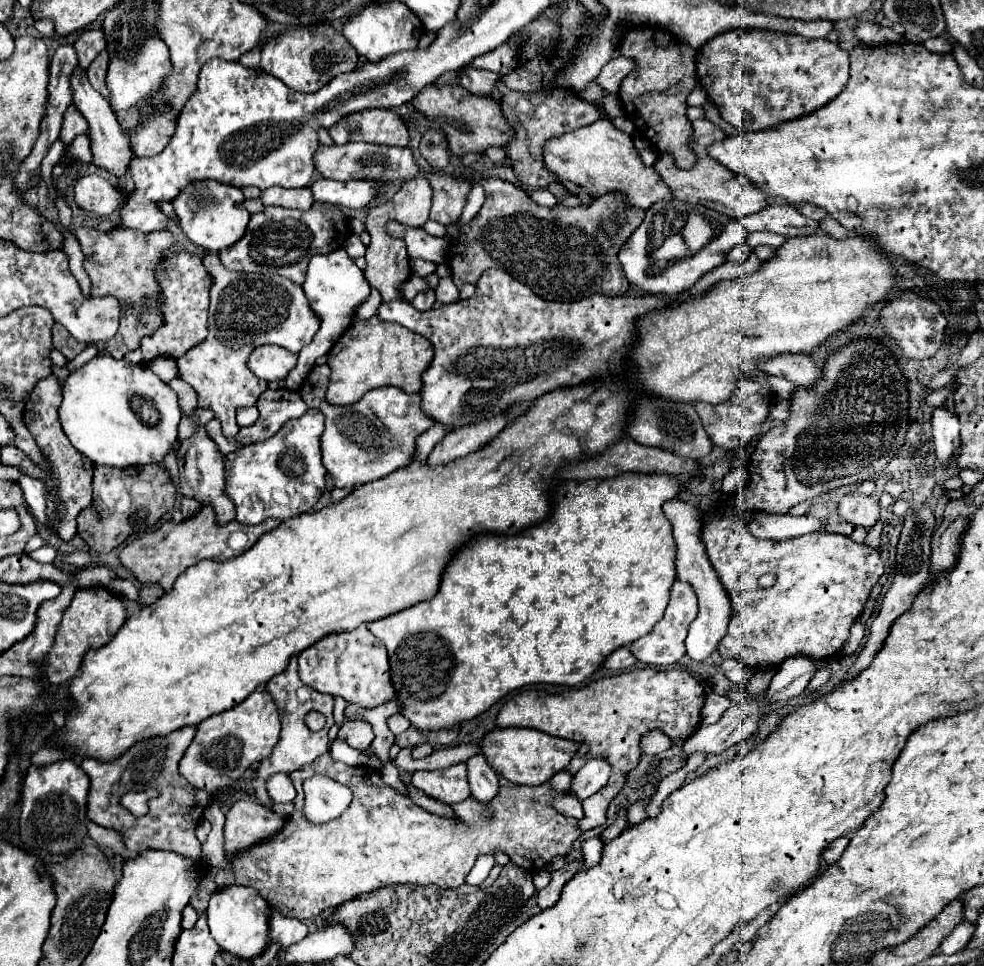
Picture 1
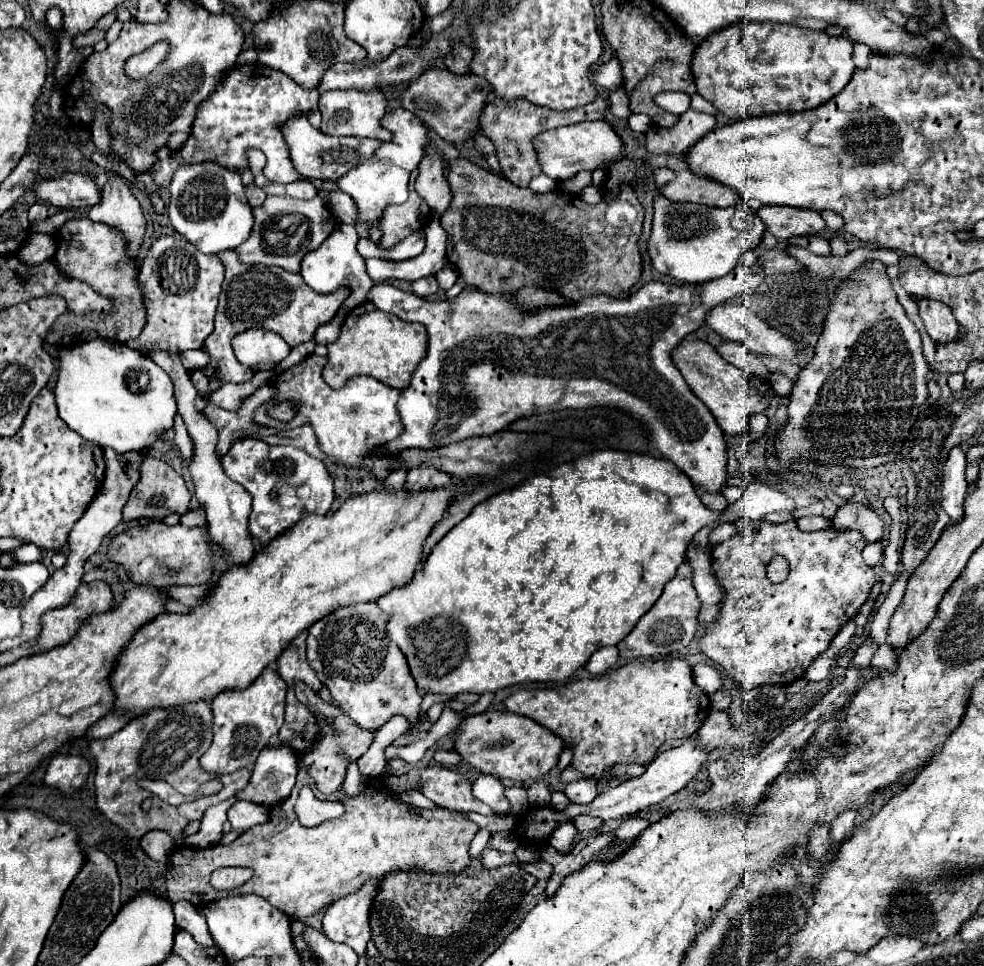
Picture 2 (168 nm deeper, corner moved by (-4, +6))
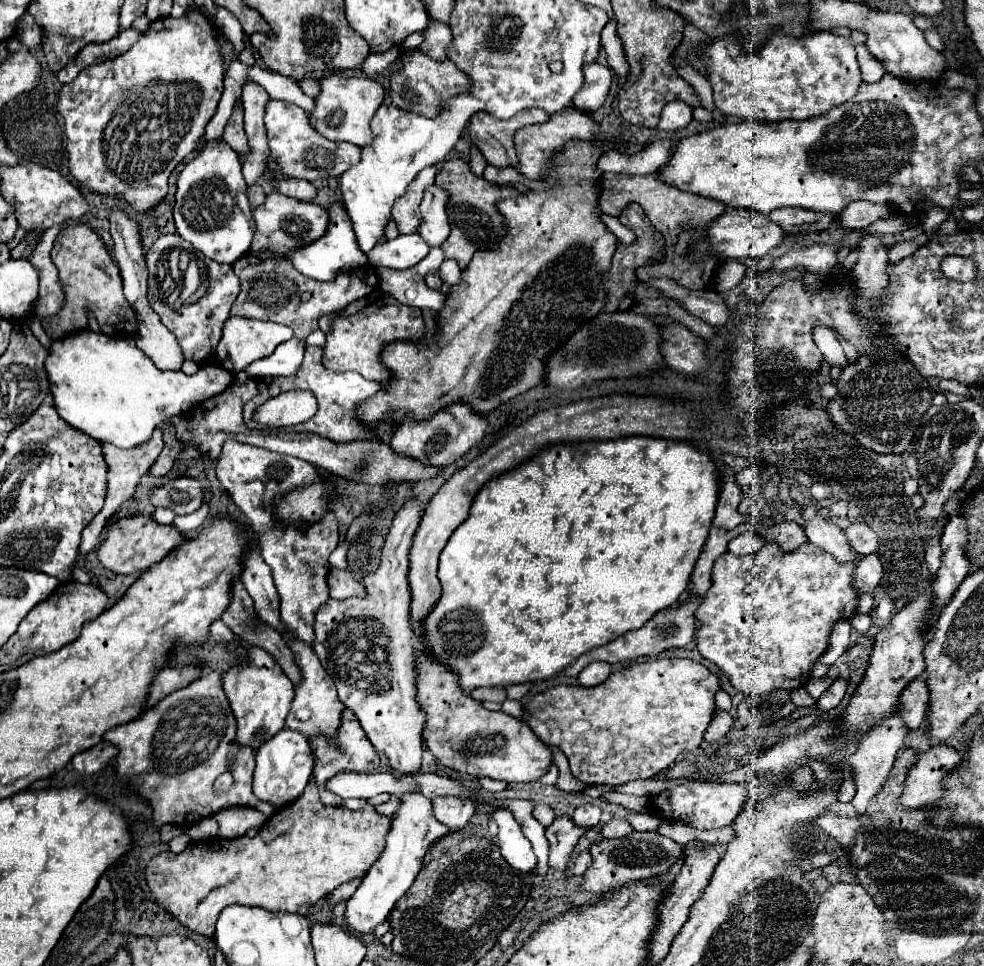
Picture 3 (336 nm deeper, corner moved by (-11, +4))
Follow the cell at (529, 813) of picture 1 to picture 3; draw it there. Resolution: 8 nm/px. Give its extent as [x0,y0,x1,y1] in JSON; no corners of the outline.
[146,780,392,936]

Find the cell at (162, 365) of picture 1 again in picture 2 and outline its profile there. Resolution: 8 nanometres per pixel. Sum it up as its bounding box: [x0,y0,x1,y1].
[181,350,209,372]

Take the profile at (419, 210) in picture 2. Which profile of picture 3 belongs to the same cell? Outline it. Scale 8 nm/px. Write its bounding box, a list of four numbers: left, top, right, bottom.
[392,166,438,234]

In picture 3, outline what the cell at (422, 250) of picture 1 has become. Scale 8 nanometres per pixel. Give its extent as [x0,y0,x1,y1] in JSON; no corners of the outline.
[366,234,430,270]

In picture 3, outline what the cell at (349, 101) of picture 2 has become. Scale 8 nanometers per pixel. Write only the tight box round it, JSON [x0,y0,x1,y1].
[310,72,384,146]

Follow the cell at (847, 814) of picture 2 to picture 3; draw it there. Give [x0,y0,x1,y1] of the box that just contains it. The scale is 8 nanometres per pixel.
[846,706,906,814]

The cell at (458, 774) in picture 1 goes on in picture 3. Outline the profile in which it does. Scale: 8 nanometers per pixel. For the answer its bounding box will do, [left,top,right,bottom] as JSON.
[432,796,476,830]

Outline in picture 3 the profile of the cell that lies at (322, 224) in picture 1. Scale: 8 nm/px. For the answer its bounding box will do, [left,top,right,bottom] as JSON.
[250,190,328,260]

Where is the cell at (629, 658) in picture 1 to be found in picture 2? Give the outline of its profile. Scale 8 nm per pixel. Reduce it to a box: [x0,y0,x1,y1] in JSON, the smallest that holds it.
[585,646,619,676]

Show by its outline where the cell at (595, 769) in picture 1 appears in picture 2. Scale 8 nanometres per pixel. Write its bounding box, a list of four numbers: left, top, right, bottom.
[565,780,599,804]

